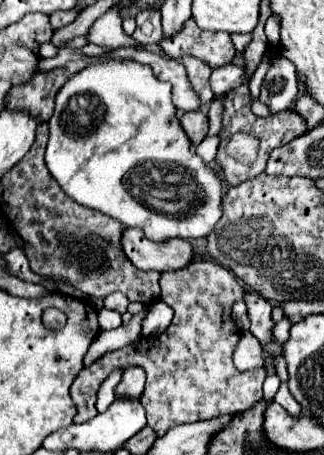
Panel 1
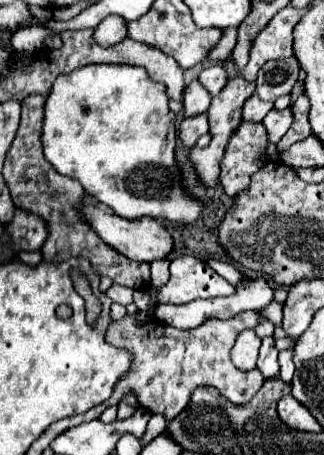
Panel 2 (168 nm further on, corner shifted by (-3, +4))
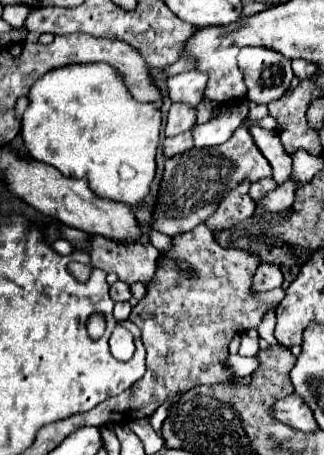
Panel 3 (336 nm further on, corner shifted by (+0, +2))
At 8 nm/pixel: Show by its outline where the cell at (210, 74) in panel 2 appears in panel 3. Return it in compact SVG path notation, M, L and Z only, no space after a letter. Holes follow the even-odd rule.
M198 70L170 76L166 80L170 102L172 104L182 102L182 104L188 104L188 106L196 108L204 98L206 80L208 80L208 76L204 72L198 72Z

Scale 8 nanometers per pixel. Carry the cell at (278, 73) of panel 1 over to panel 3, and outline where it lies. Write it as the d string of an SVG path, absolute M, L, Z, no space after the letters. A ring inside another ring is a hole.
M270 48L240 50L238 68L248 86L248 100L258 104L282 98L294 78L290 60Z

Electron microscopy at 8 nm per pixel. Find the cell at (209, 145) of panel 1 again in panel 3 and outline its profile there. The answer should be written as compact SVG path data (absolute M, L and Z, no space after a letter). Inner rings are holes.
M232 100L220 106L216 118L212 118L206 124L192 126L196 148L210 148L226 142L238 128L238 120L242 124L246 114L248 114L248 100Z

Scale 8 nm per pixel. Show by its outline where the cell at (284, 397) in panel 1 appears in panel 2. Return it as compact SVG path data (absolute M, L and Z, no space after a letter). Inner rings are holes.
M285 350L279 354L279 364L281 364L281 374L279 378L283 378L283 382L289 382L293 376L293 360L291 360L291 350Z

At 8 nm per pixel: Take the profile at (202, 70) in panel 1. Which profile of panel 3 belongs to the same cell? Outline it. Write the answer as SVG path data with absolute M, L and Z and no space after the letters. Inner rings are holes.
M172 104L168 118L166 118L166 138L172 138L176 134L182 134L186 130L190 130L196 124L196 110L192 110L190 106L176 106Z

